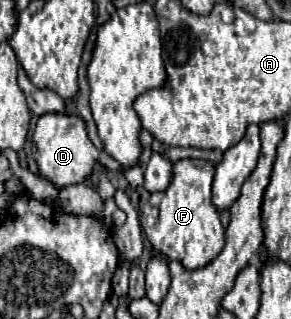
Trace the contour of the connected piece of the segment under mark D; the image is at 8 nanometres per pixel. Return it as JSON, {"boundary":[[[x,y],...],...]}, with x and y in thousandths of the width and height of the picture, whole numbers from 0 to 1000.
{"boundary":[[[155,357],[134,370],[120,414],[113,414],[113,495],[127,508],[134,545],[155,564],[168,564],[196,596],[285,577],[313,552],[333,502],[375,533],[423,539],[395,498],[357,470],[340,476],[313,451],[313,439],[299,433],[292,382],[265,364],[230,364],[230,357]]]}

